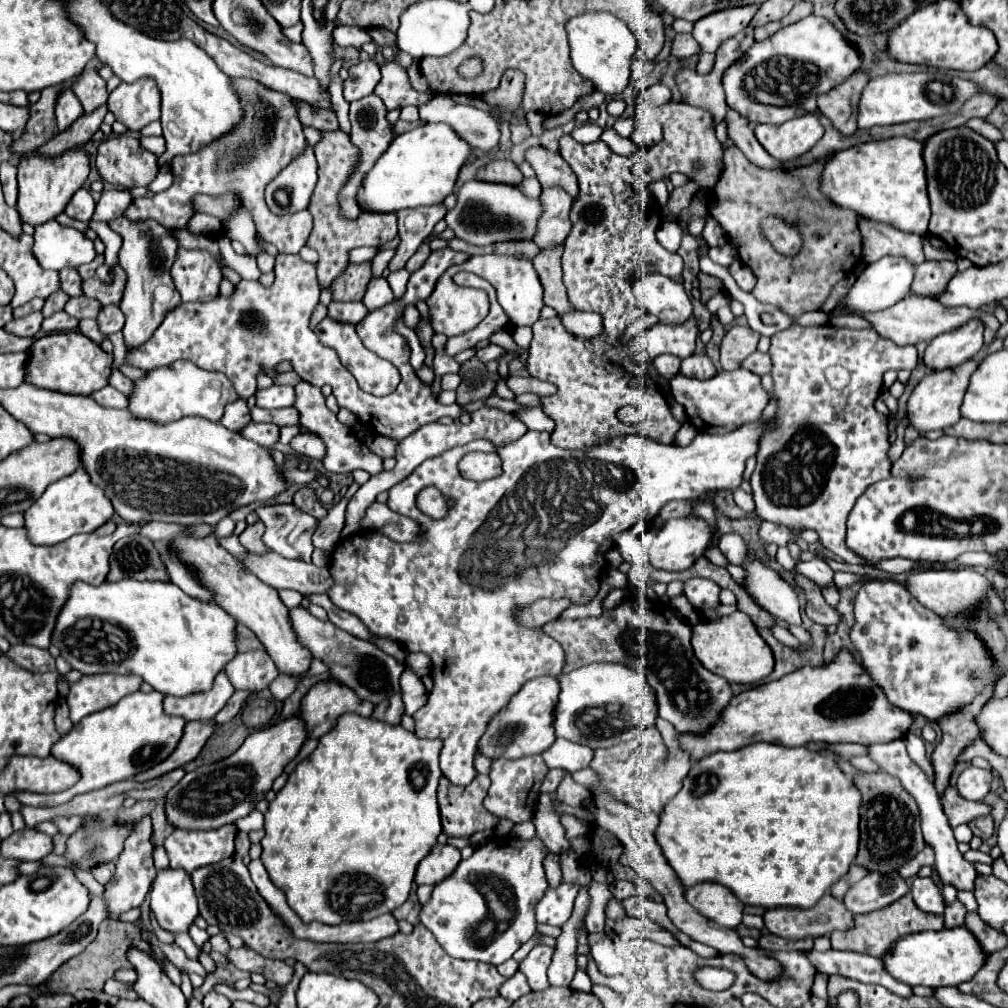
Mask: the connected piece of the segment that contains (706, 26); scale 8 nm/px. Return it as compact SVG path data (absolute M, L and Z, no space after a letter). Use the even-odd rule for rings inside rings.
M757 6L729 8L729 10L713 12L713 14L705 16L703 20L695 22L693 36L701 44L703 52L715 54L717 48L723 44L723 40L735 36L745 26L749 26L755 12L757 12Z

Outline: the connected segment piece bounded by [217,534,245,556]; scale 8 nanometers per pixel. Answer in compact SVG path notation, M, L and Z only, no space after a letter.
M231 534L231 536L227 536L227 538L219 538L217 542L219 542L219 546L225 546L225 550L227 550L229 554L233 554L233 556L245 554L245 548L241 546L241 542L237 540L235 534Z

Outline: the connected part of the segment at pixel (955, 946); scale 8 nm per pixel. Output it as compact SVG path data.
M943 928L939 932L917 932L901 938L887 954L885 966L893 978L909 986L959 986L965 980L971 980L985 964L987 954L981 950L979 940L965 928Z

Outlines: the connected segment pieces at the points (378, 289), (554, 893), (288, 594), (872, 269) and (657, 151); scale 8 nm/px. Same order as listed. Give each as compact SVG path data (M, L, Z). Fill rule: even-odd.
M373 278L369 288L367 288L367 294L363 296L363 304L371 310L377 310L377 308L383 308L385 304L393 302L393 292L387 284L385 278Z
M561 884L555 890L547 890L545 896L537 904L537 922L539 924L549 924L549 926L563 926L571 912L573 912L573 902L577 898L579 886L577 884Z
M281 589L278 590L279 597L282 602L289 608L295 608L301 605L303 595L294 590Z
M885 256L873 264L869 264L863 274L857 278L857 282L853 284L853 288L849 290L849 294L845 296L845 300L839 304L841 308L849 308L853 312L877 312L877 310L885 310L891 304L899 302L901 298L907 296L909 286L913 282L913 272L915 266L909 260L897 258L897 256Z
M671 100L663 106L657 108L657 116L659 122L663 126L663 140L651 148L645 148L647 152L647 162L649 162L649 178L645 180L645 184L649 180L661 180L667 178L673 172L693 172L693 164L695 160L701 162L705 166L705 170L699 174L699 186L703 190L711 190L717 183L717 178L721 176L719 170L719 162L723 158L723 150L719 140L715 138L715 122L713 116L705 110L705 108L697 108L697 106L689 106L685 102L679 100Z

